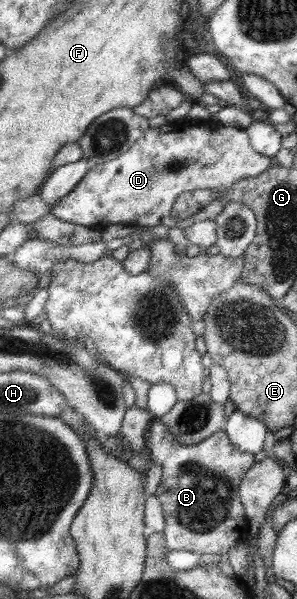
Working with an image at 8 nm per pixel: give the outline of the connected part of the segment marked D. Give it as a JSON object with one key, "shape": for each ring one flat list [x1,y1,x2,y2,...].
{"shape":[[219,124,181,129,172,125,148,127,127,151,87,168,79,183,50,209,50,213,61,221,97,230,109,225,166,225,183,229,193,222,213,220,223,205,220,200,214,200,195,215,176,222,170,218,170,209,180,193,208,189,224,194,236,181,255,177,273,163,272,158,259,155,250,146,244,129]]}

